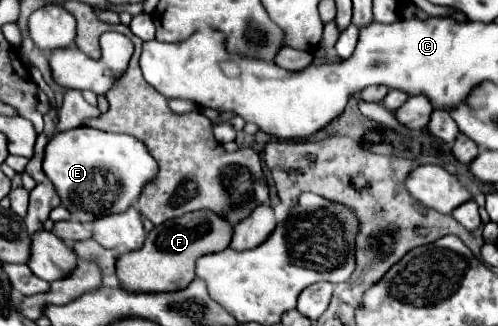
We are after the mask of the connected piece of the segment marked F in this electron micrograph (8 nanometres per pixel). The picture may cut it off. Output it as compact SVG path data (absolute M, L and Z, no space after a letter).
M194 210L192 214L172 218L170 222L156 226L144 240L142 248L126 252L118 258L116 264L118 280L126 290L132 292L182 290L196 278L194 274L196 260L204 254L224 250L232 240L232 230L234 228L230 222L224 222L224 218L208 210Z

